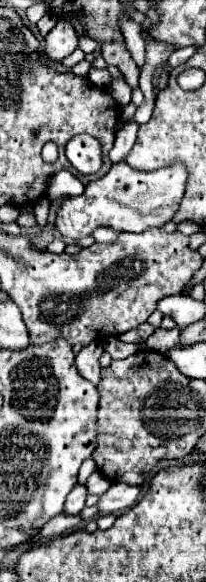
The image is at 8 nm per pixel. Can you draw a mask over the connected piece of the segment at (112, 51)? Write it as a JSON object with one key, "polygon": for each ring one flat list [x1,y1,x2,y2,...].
{"polygon":[[103,45,101,47,101,55,105,59,107,65,115,65,119,67,119,71,123,73,125,81,135,89,137,87,137,79,139,79,139,67,135,65,135,61,131,59,129,51,125,49,125,45]]}

